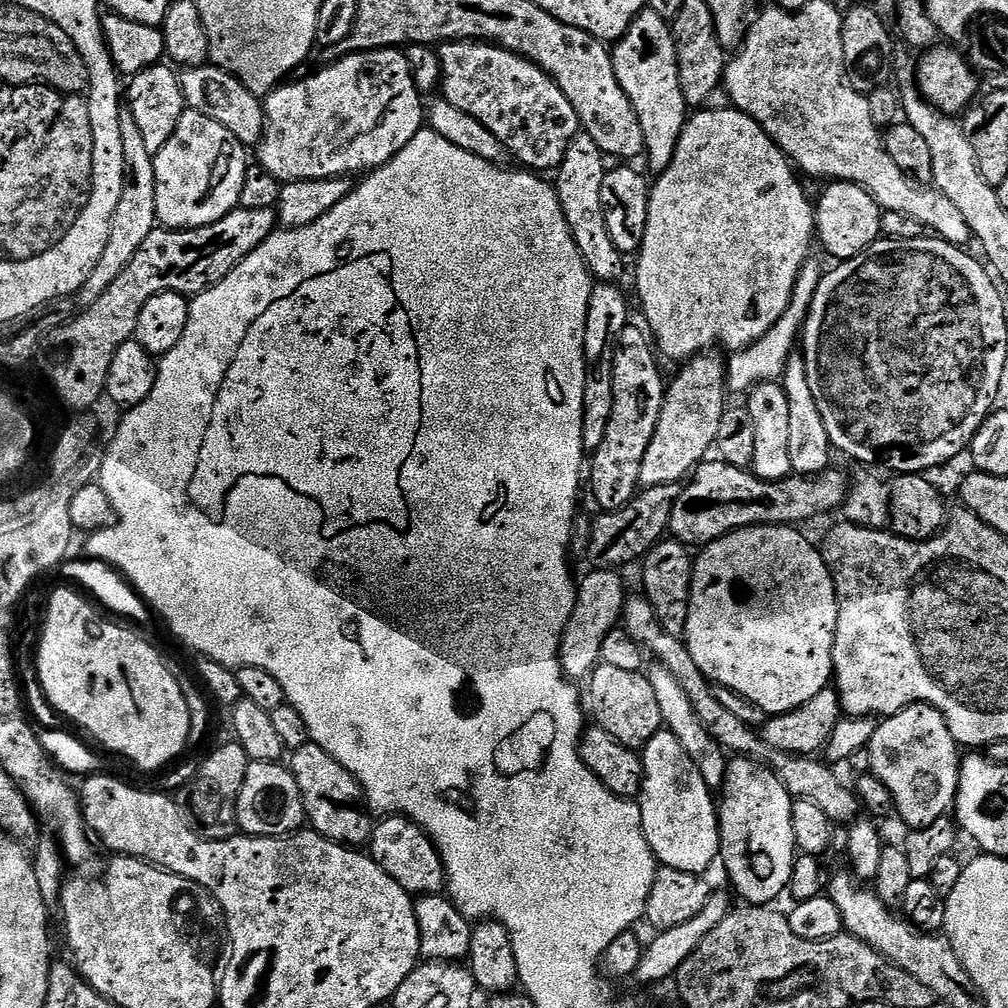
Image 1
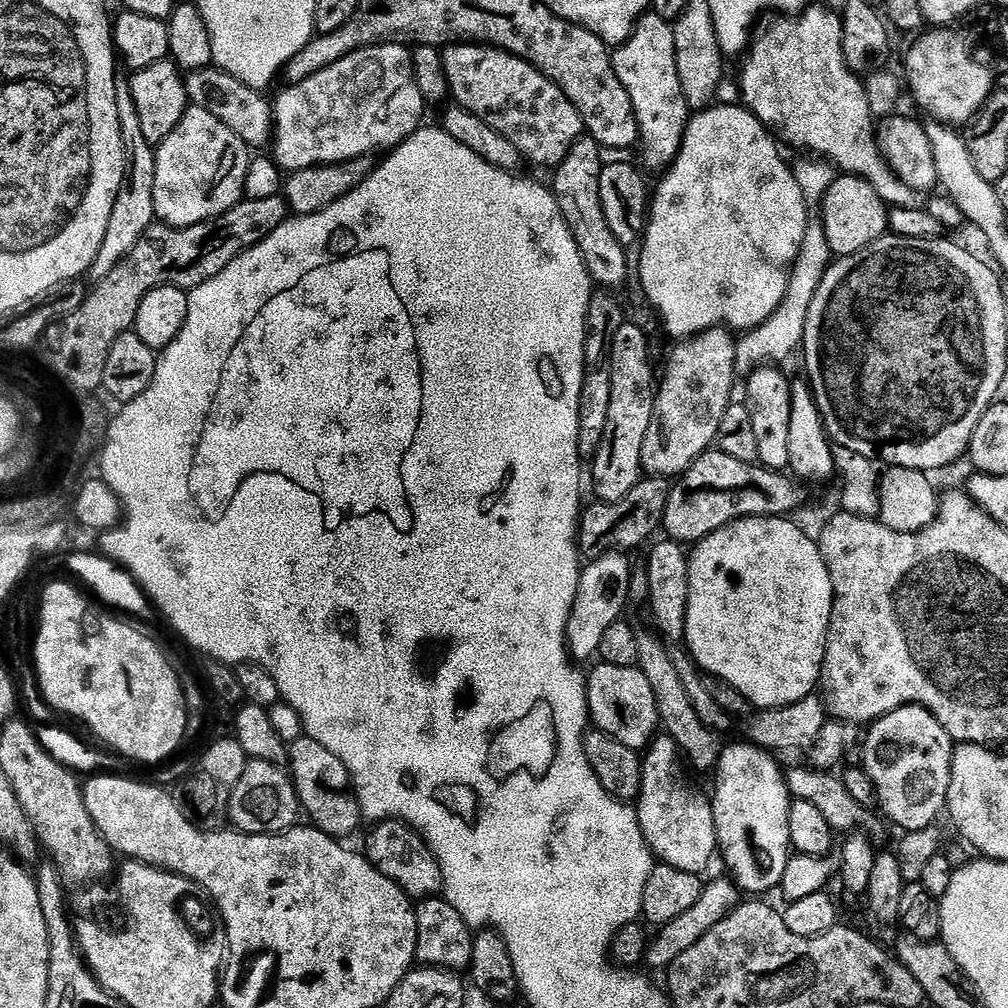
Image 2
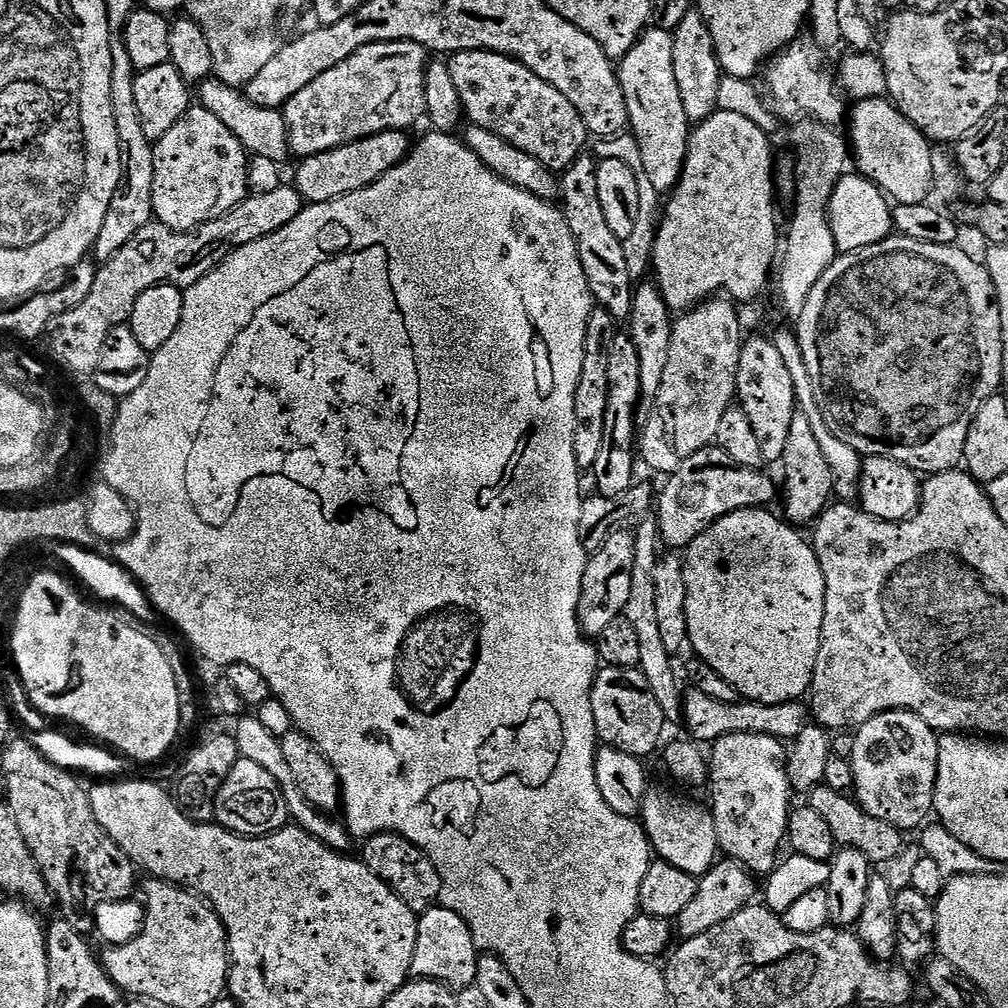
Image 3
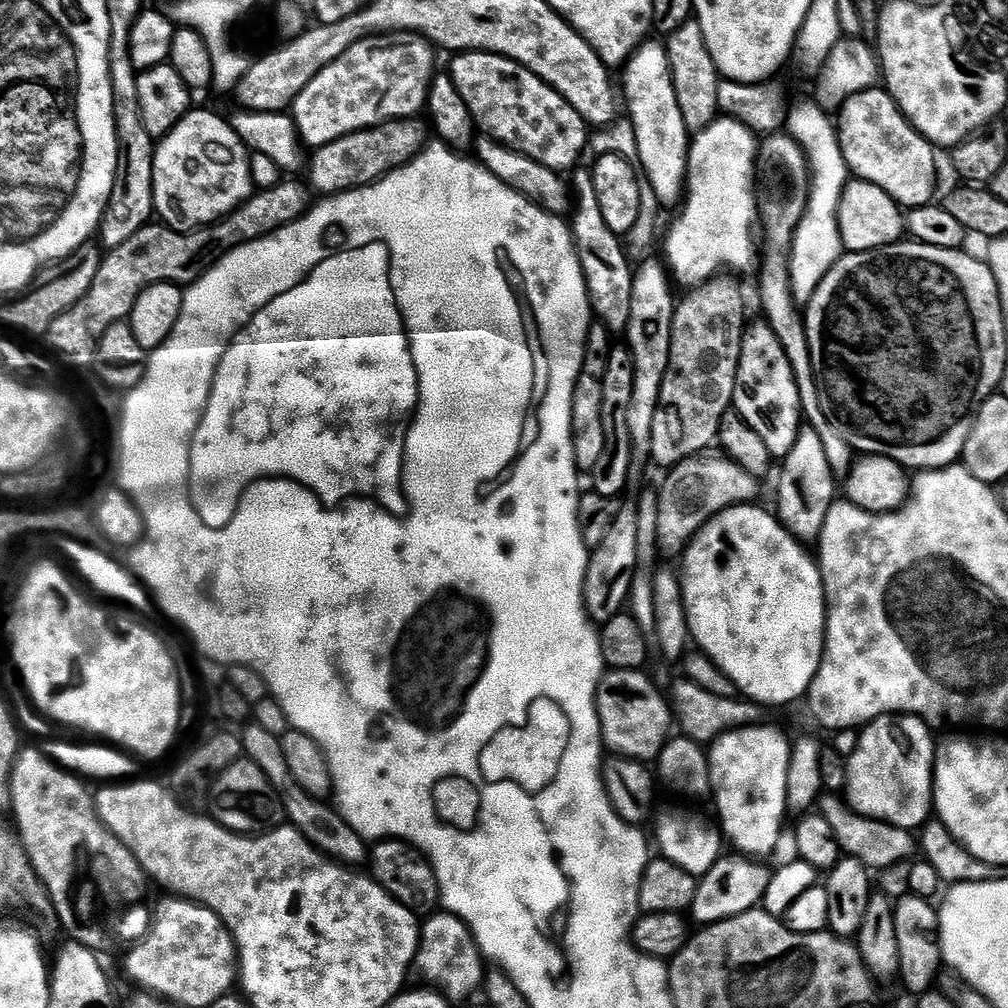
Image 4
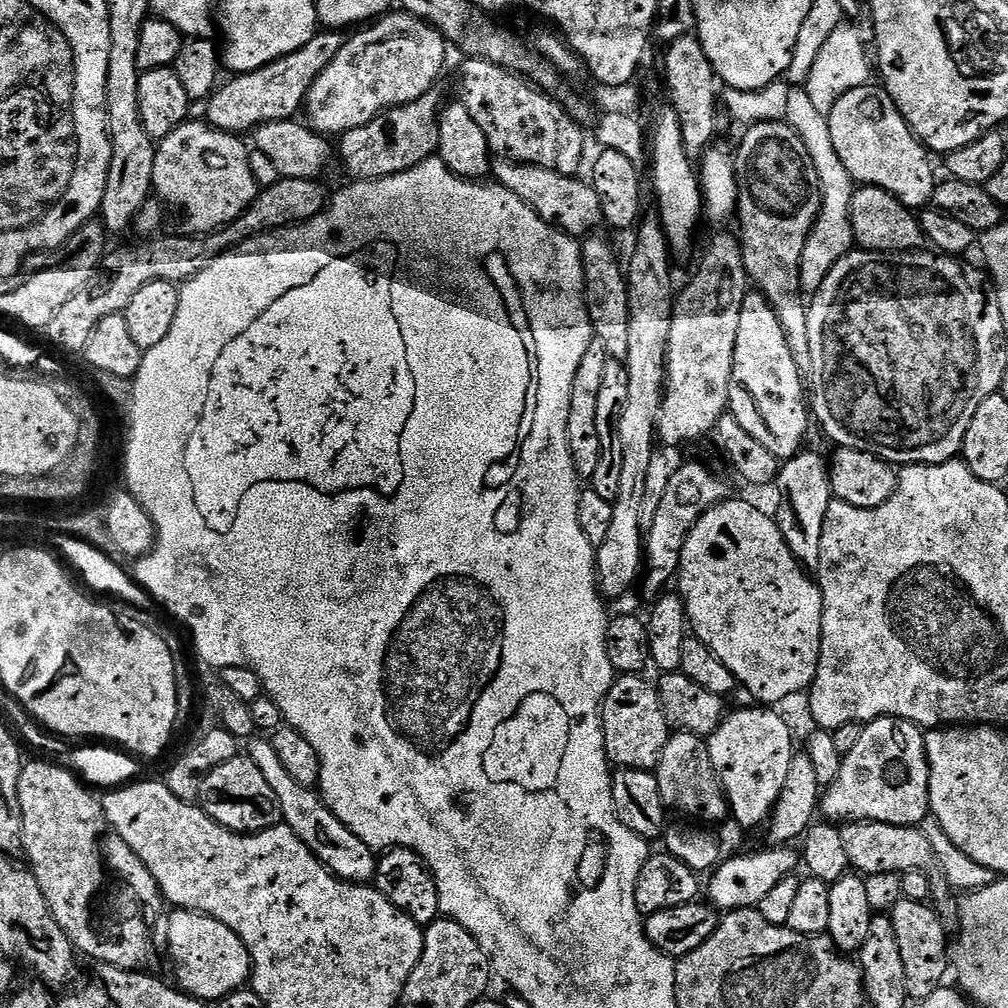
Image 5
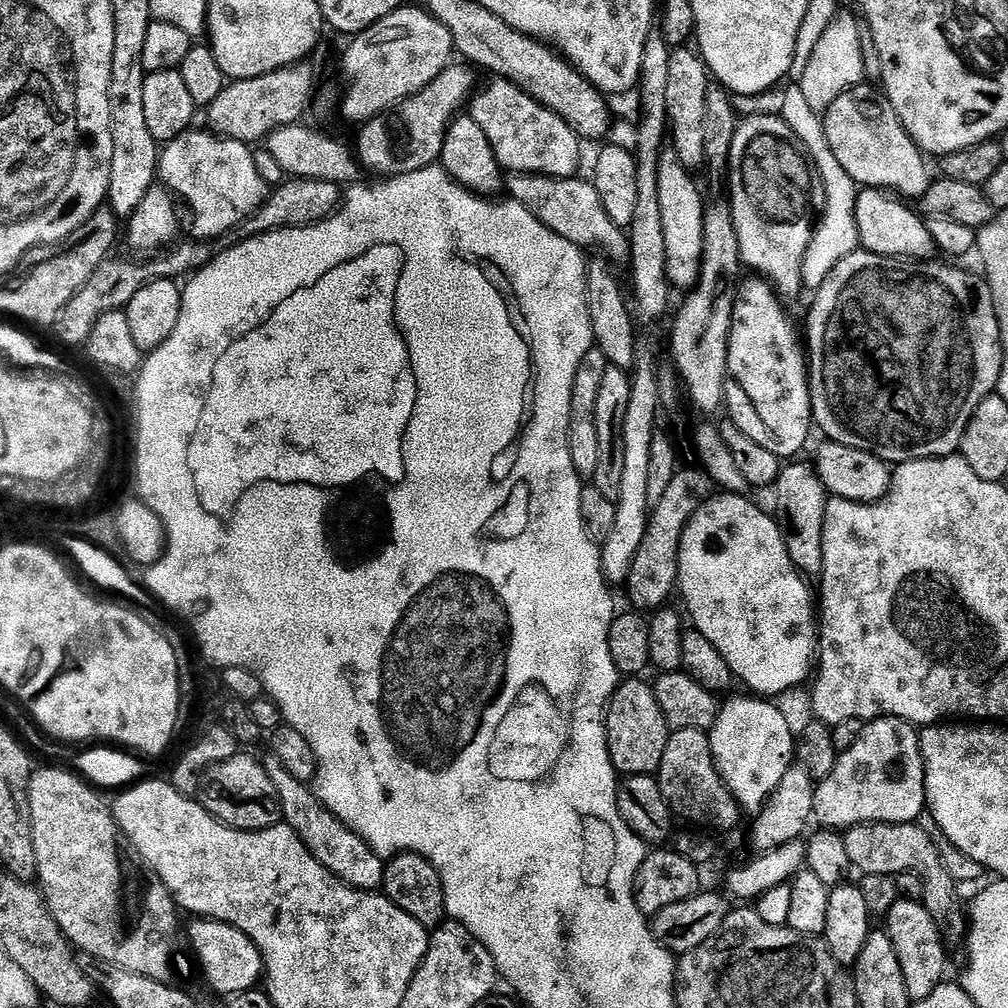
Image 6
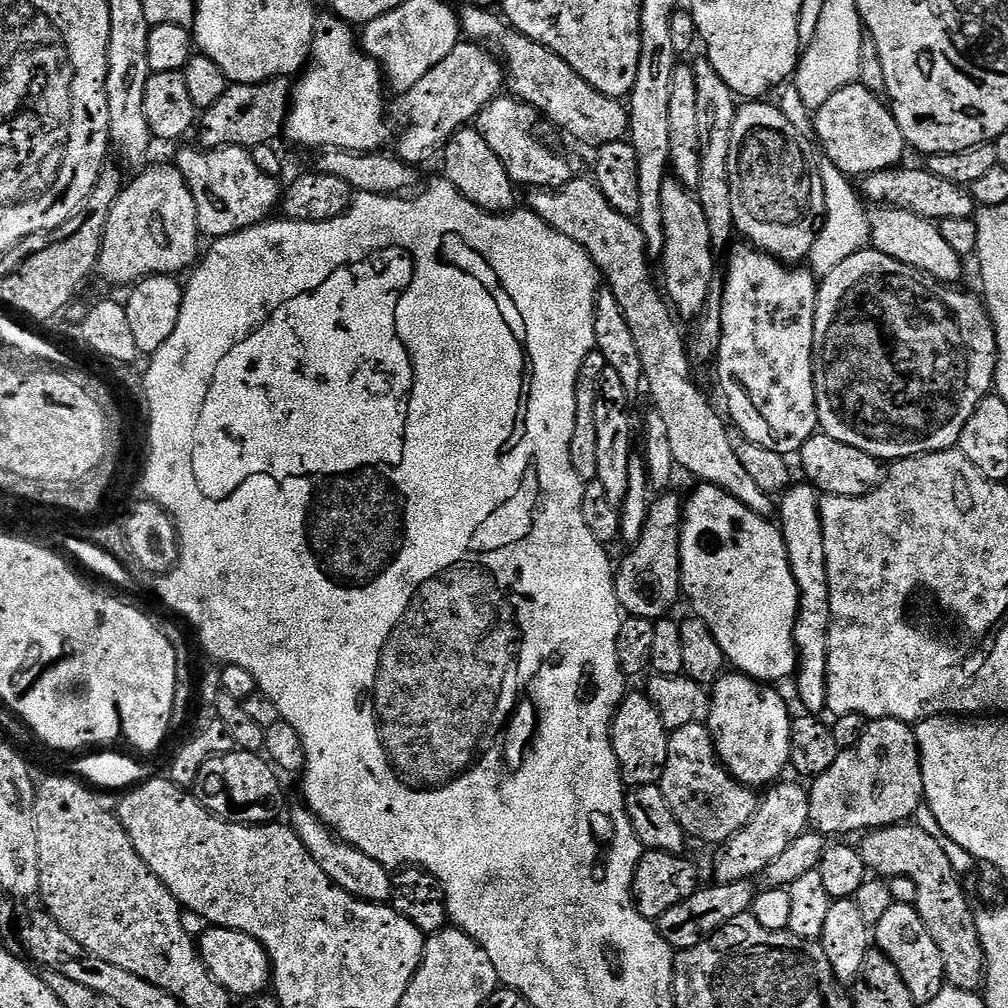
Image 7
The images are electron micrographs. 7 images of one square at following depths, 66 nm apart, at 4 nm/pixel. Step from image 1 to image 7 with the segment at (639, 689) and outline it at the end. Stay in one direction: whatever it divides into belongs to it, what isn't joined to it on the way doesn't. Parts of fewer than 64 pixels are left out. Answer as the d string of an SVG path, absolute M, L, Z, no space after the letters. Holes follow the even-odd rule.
M629 691L612 722L612 745L618 758L620 777L629 789L659 785L668 758L668 727L662 722L652 699L643 691Z

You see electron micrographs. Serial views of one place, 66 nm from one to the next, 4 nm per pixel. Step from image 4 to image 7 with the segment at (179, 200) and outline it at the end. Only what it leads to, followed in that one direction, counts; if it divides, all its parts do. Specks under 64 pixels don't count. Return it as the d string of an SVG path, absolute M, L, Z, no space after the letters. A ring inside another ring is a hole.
M196 148L182 149L174 159L174 166L182 174L190 194L194 194L200 231L205 237L219 238L245 232L256 224L265 223L275 208L277 211L282 200L282 188L276 185L279 184L277 177L262 174L262 170L254 166L254 158L249 149Z

